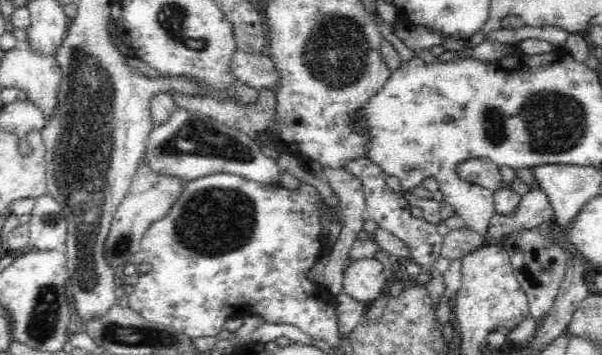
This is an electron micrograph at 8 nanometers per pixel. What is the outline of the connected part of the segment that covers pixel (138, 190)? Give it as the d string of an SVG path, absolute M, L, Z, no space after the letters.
M143 156L140 158L136 174L132 178L132 184L111 220L110 232L104 245L108 266L116 268L122 264L127 265L132 255L141 251L141 240L146 230L169 212L172 203L180 196L186 182L188 180L177 176L162 176L152 172L151 168L143 161Z

